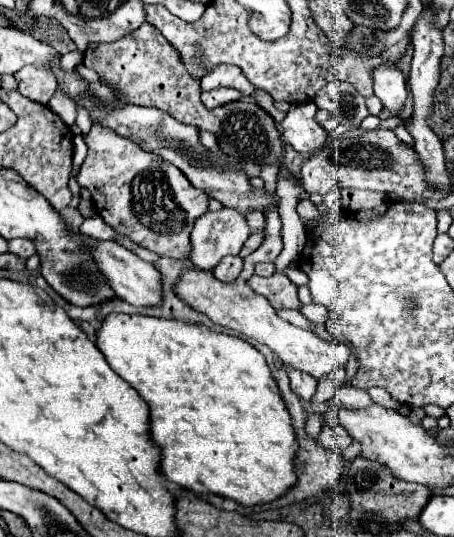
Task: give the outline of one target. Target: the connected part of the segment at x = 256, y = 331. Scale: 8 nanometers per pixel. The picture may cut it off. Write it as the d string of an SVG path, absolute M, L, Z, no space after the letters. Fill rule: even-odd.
M243 265L243 269L241 271L241 275L239 275L239 277L238 277L238 281L234 281L234 283L230 283L230 285L226 285L226 283L222 283L222 281L218 281L218 279L216 279L216 277L214 277L214 275L212 275L212 273L208 273L208 271L200 271L200 269L192 269L192 271L184 271L184 273L182 273L182 277L180 277L180 281L178 281L178 285L176 285L176 293L178 293L178 297L180 297L180 299L182 299L182 301L184 301L184 303L188 303L188 305L190 305L190 307L192 307L192 309L196 309L196 311L198 311L198 313L202 313L202 315L206 315L206 317L208 317L208 319L210 319L210 321L212 321L212 323L216 323L216 325L222 325L222 327L226 327L226 329L232 329L232 331L238 331L238 333L244 333L244 335L246 335L246 337L252 337L252 339L256 339L256 341L260 341L260 343L264 343L264 345L266 345L266 347L270 347L270 349L272 349L272 351L274 351L274 353L276 353L276 355L278 355L278 357L280 357L280 359L282 359L282 361L284 361L284 363L288 363L288 365L290 365L290 367L294 367L294 369L298 369L298 371L304 371L304 373L308 373L308 375L312 375L312 377L314 377L314 379L322 379L322 377L326 377L326 375L328 375L328 373L334 373L334 371L336 371L336 369L340 369L340 367L346 367L346 365L348 365L348 359L350 359L350 351L348 351L348 347L346 347L346 345L344 345L344 343L336 343L336 341L326 341L326 339L320 339L320 337L318 337L318 335L314 335L314 333L312 333L312 331L308 331L308 329L300 329L300 327L294 327L294 325L290 325L290 323L288 323L288 321L284 321L284 319L280 319L280 317L278 317L278 315L276 315L276 311L274 311L274 307L272 307L272 305L270 305L270 303L268 303L268 301L266 301L266 299L264 299L264 297L262 297L262 295L258 295L258 293L254 293L254 291L252 291L252 289L250 289L250 287L248 287L246 280L248 280L253 274L254 274L254 267L252 267L252 271L244 271L244 265Z

